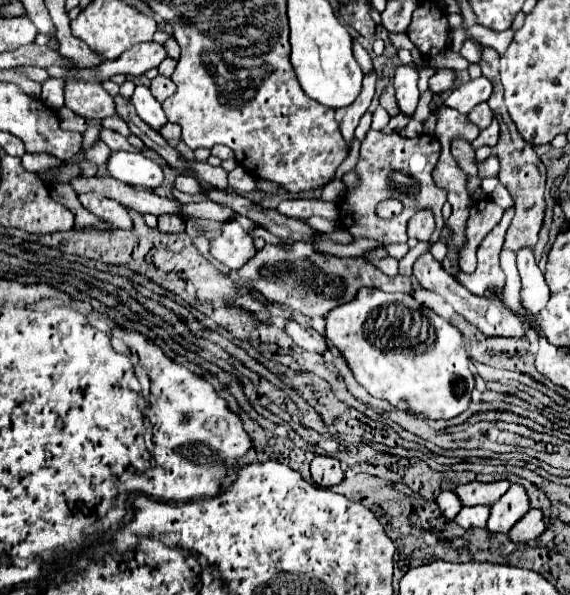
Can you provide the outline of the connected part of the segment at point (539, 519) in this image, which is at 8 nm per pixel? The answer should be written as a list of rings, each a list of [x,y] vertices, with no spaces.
[[[530,509],[508,533],[508,537],[512,539],[512,543],[534,543],[542,533],[544,533],[546,525],[544,525],[544,517],[542,511],[538,509]]]

